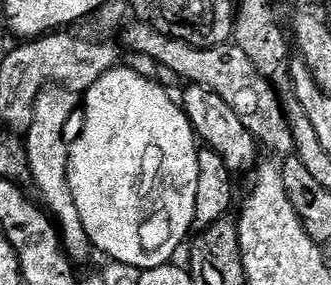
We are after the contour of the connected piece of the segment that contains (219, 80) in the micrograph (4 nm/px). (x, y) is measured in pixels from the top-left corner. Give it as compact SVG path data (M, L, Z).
M133 21L133 24L122 33L121 39L137 55L146 55L154 59L161 67L166 67L173 75L185 79L186 84L198 83L211 93L219 93L231 110L247 125L247 129L256 137L258 144L269 151L274 151L280 157L294 154L293 138L289 122L285 116L285 108L281 105L281 97L272 83L268 83L262 75L251 65L251 57L243 53L232 42L224 43L212 49L192 47L182 39L173 39L155 29L150 23Z

